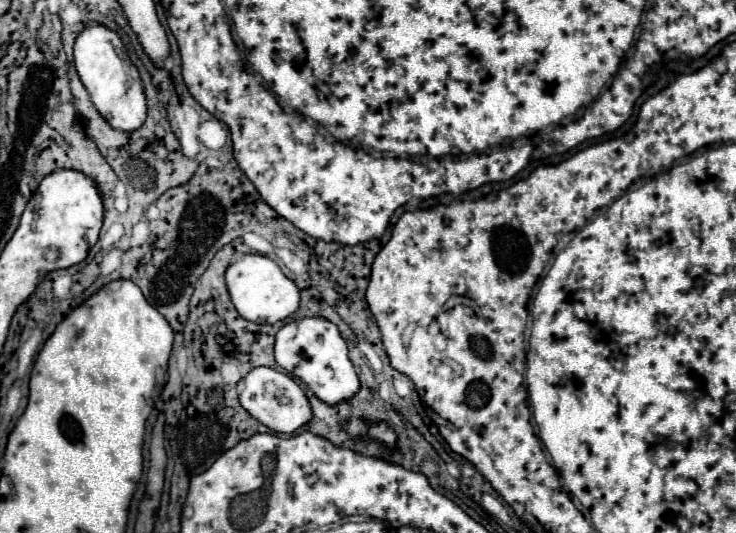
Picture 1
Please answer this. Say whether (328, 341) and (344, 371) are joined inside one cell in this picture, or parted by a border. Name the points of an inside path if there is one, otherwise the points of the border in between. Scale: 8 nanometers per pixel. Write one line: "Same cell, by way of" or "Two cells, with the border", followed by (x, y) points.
Same cell, by way of (339, 354)

